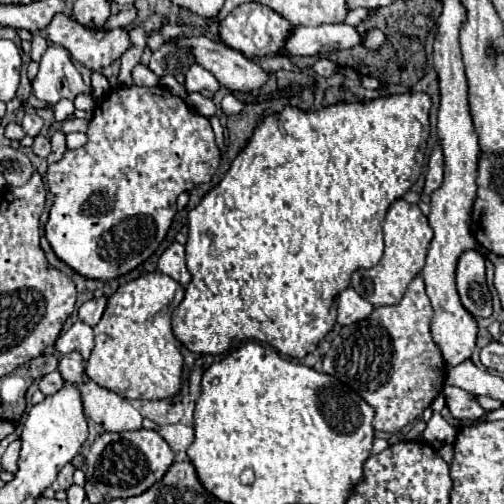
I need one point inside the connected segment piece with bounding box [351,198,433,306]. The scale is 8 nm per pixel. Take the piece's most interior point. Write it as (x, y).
(407, 233)

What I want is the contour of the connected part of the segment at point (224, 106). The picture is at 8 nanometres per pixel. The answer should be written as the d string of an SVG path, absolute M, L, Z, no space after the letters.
M233 93L226 95L221 102L221 109L226 115L239 114L244 105Z

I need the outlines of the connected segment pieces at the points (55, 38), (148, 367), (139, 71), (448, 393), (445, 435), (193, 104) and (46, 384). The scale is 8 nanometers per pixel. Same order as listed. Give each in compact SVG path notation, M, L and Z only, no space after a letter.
M57 14L53 18L53 22L47 26L47 38L53 42L53 44L61 44L65 46L71 56L87 66L89 70L103 70L105 66L109 66L113 60L121 58L121 54L131 46L129 42L129 34L123 30L123 28L117 28L117 30L91 30L87 26L81 26L79 22L75 22L73 18L67 18L63 14Z
M149 272L121 286L107 302L101 322L93 328L95 348L85 374L99 386L123 398L163 400L181 388L183 356L171 330L171 314L181 304L185 288L167 274Z
M138 63L132 71L132 78L135 85L138 86L157 86L159 77L142 63Z
M445 386L443 394L447 398L447 406L449 406L451 414L459 420L473 420L473 418L481 418L485 414L485 410L475 402L475 398L461 388Z
M439 396L439 398L431 404L431 408L433 408L433 418L427 422L427 426L425 426L425 430L423 430L423 440L425 440L425 442L443 440L443 442L451 444L453 438L457 436L457 430L455 430L453 426L449 426L449 424L443 420L443 416L439 414L443 406L445 406L443 396Z
M191 92L191 94L187 96L187 106L189 106L193 112L201 114L201 116L213 116L215 110L217 110L215 104L213 104L213 100L203 98L199 92Z
M55 370L55 372L45 374L45 376L41 378L41 382L39 382L39 390L41 390L43 394L49 396L49 394L55 394L57 390L61 390L63 384L65 384L65 380L63 380L61 374Z

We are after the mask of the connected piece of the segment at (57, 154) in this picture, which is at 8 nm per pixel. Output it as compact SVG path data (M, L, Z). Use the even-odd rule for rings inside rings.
M59 130L59 132L55 132L55 134L51 136L51 154L49 154L47 162L49 162L49 164L57 162L57 160L63 156L65 150L67 150L67 146L65 146L65 134L63 134L63 130Z

